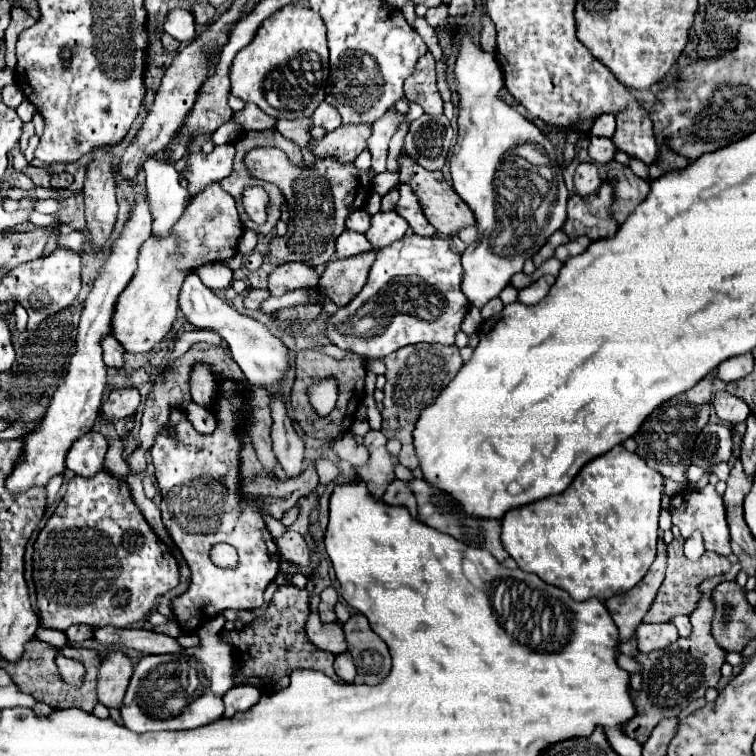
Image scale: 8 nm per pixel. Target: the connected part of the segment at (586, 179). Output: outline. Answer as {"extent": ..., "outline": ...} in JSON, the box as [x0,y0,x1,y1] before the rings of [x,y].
{"extent":[574,163,602,195],"outline":[[[580,163],[574,173],[574,187],[578,195],[590,195],[594,193],[602,183],[600,171],[596,163]]]}

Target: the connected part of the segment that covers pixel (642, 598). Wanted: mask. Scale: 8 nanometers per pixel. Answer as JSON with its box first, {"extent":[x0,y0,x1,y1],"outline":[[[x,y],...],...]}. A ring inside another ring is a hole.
{"extent":[604,539,666,643],"outline":[[[662,539],[658,541],[658,555],[652,563],[652,567],[648,569],[648,573],[644,575],[644,579],[632,587],[630,591],[610,597],[604,605],[610,611],[610,617],[614,619],[618,633],[620,633],[620,643],[628,641],[636,627],[642,623],[644,613],[650,609],[658,587],[664,581],[664,561],[666,561],[666,545],[662,543]]]}

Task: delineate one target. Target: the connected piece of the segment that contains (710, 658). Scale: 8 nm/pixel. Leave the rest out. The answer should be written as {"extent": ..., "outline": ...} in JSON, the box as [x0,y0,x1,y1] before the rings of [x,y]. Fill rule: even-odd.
{"extent":[622,565,740,743],"outline":[[[732,565],[732,569],[724,575],[710,577],[700,583],[700,601],[698,607],[694,609],[690,621],[692,621],[692,635],[688,639],[678,639],[666,649],[660,651],[650,651],[650,653],[638,653],[636,661],[642,663],[642,689],[634,691],[630,689],[632,703],[636,707],[636,717],[626,721],[622,725],[622,733],[636,739],[638,743],[644,743],[652,729],[662,721],[662,719],[672,719],[676,717],[690,701],[704,697],[704,691],[708,687],[716,687],[720,681],[720,667],[724,663],[724,651],[716,647],[716,641],[712,641],[710,635],[710,623],[714,615],[714,605],[710,599],[712,589],[722,583],[722,581],[734,581],[736,573],[740,571],[740,565]]]}

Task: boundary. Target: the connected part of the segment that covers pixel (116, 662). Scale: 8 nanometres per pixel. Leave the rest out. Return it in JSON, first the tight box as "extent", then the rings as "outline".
{"extent":[98,651,134,709],"outline":[[[110,651],[98,671],[98,701],[106,707],[120,709],[134,665],[122,651]]]}

